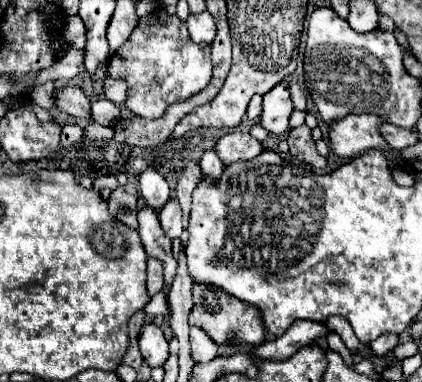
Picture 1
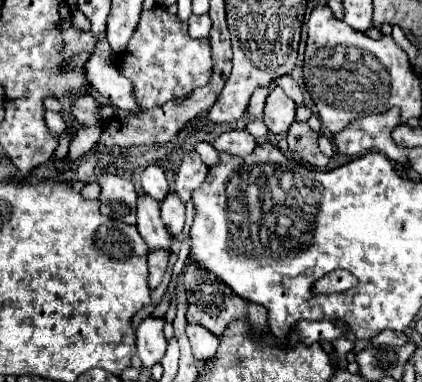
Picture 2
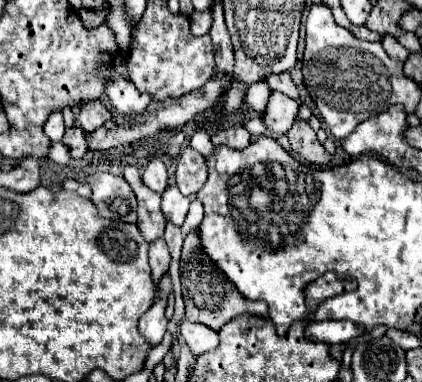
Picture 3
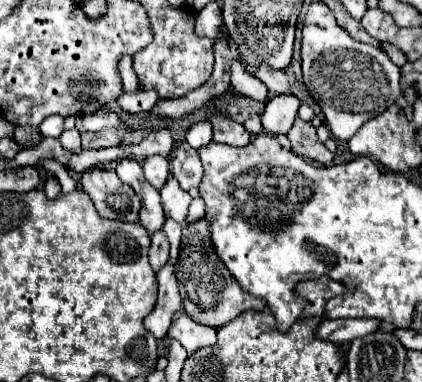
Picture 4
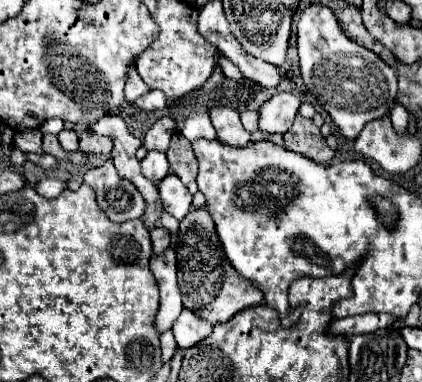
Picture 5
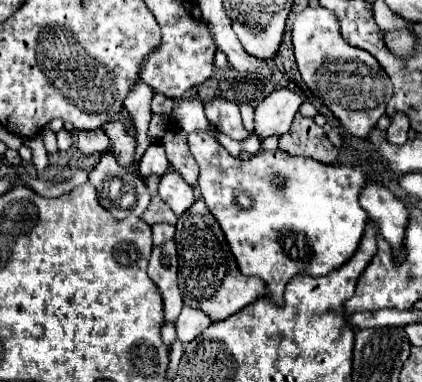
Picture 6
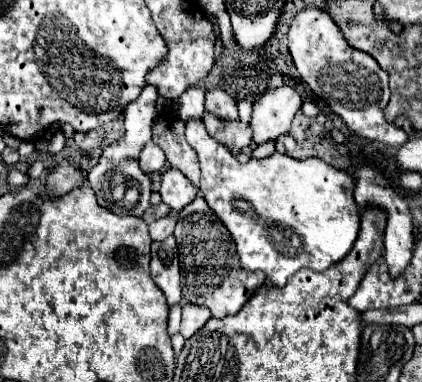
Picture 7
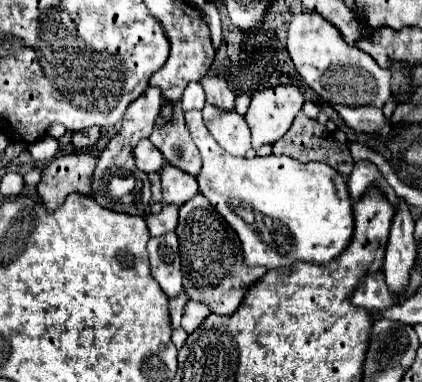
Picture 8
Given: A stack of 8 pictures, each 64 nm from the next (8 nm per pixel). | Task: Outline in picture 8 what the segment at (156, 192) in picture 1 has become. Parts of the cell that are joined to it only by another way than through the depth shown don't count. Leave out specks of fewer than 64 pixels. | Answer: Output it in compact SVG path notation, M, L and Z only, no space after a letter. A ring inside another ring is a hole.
M140 140L140 144L134 148L136 166L142 172L160 172L164 168L164 156L160 156L160 150L150 140Z

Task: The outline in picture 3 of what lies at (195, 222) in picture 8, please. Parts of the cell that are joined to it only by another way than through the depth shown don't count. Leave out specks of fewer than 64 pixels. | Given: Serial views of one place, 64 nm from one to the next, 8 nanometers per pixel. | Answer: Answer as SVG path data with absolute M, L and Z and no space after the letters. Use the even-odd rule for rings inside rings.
M196 230L190 232L184 240L180 272L182 272L182 296L186 302L186 320L200 322L200 324L212 328L214 332L220 332L220 328L226 322L230 322L232 318L236 318L240 314L252 314L252 316L260 316L260 318L268 316L268 306L264 302L252 302L252 300L244 298L228 282L228 278L208 260L208 256L200 250Z

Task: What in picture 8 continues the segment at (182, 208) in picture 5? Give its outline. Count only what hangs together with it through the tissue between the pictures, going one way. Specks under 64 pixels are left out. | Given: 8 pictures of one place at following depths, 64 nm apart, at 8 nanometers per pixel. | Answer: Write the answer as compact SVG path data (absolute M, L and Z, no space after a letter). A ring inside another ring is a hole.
M164 166L162 170L162 200L174 206L182 206L188 198L198 194L198 182L194 176L178 170L176 166Z

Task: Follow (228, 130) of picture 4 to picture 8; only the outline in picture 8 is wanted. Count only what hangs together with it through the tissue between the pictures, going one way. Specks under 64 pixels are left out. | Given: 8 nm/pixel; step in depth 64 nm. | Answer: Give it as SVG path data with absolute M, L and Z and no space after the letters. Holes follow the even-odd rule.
M204 76L202 80L206 92L206 104L212 104L220 110L234 110L234 92L228 88L226 80L220 76Z

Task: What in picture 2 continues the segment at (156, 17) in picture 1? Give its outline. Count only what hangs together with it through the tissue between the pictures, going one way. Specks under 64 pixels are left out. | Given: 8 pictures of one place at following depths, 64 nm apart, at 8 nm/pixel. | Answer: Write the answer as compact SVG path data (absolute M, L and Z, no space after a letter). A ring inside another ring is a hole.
M154 6L152 10L142 12L142 18L118 62L118 72L132 82L140 110L164 106L170 100L190 96L196 88L210 82L210 40L192 40L188 36L186 22L182 22L178 16L168 14L164 6Z

